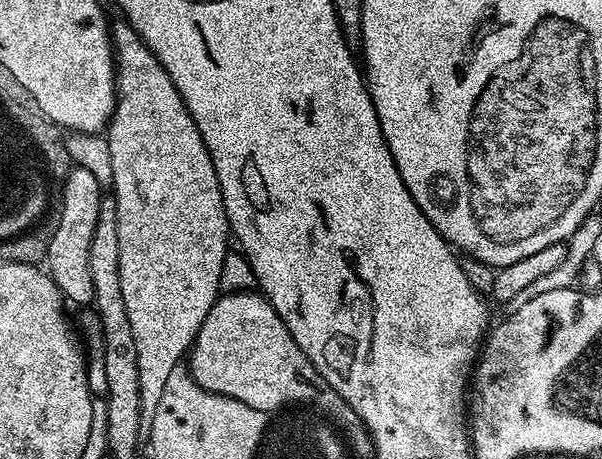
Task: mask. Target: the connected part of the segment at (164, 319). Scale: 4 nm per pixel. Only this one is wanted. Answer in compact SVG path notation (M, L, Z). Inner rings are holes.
M119 23L117 26L115 24L112 29L112 44L114 46L114 68L116 70L114 79L116 100L114 113L110 116L110 124L105 130L104 136L108 143L108 151L112 151L112 196L116 199L116 219L120 231L120 287L124 290L124 307L128 307L128 323L132 323L132 339L136 339L136 367L140 375L138 390L140 391L140 403L142 404L142 424L148 427L153 423L156 405L160 400L160 395L163 394L164 386L167 385L168 375L171 374L173 368L180 365L180 362L191 350L205 317L220 296L222 268L228 252L226 240L229 242L232 234L230 224L226 221L224 199L220 191L220 183L216 179L216 167L212 167L208 147L204 147L204 139L200 135L192 115L184 107L184 101L180 99L176 87L170 82L158 60L151 55L149 49L131 25Z

